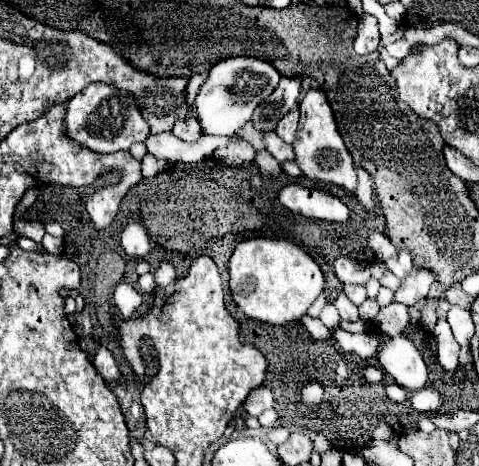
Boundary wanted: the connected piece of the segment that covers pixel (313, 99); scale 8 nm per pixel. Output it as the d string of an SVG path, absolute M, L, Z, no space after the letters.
M322 89L308 91L306 97L300 101L300 123L298 123L298 133L296 133L292 147L294 147L294 155L296 155L294 163L300 167L300 171L308 179L334 183L334 185L346 187L348 191L356 189L356 167L354 167L352 155L346 149L346 145L338 133L334 113L332 113Z

